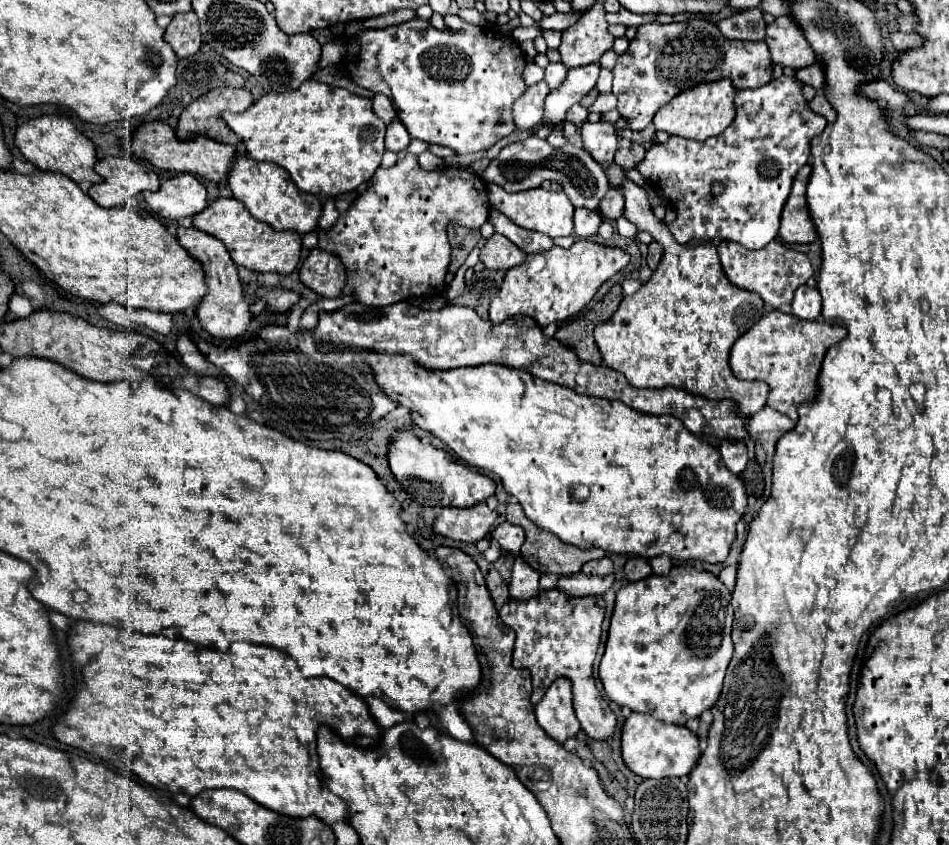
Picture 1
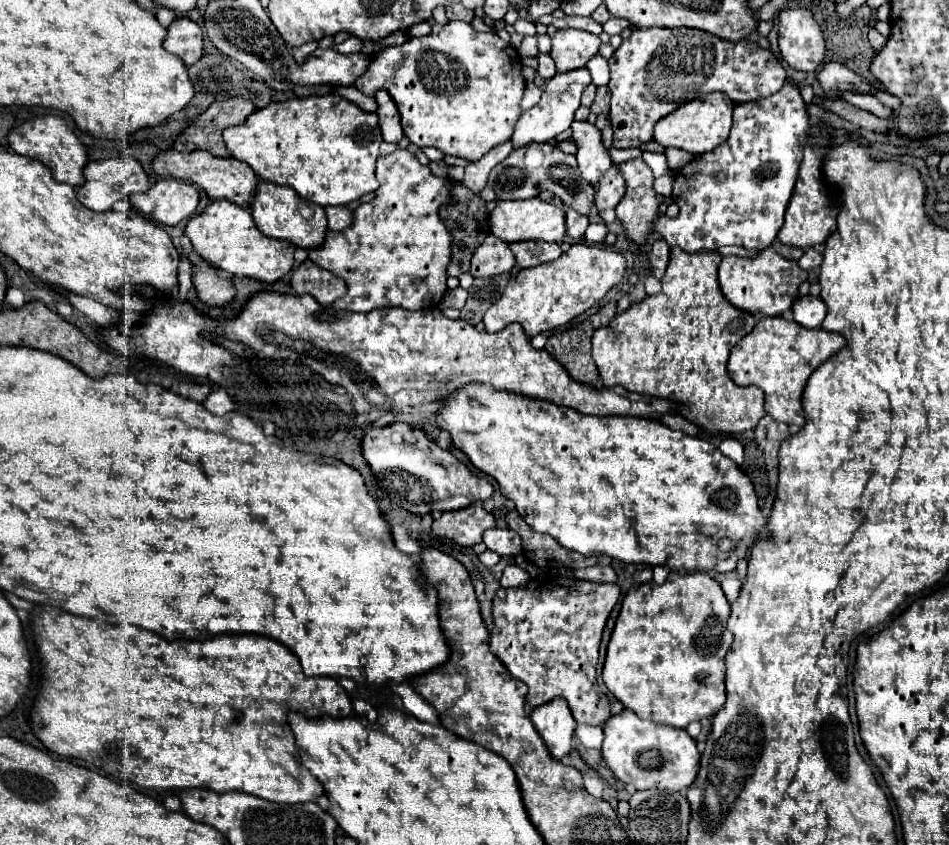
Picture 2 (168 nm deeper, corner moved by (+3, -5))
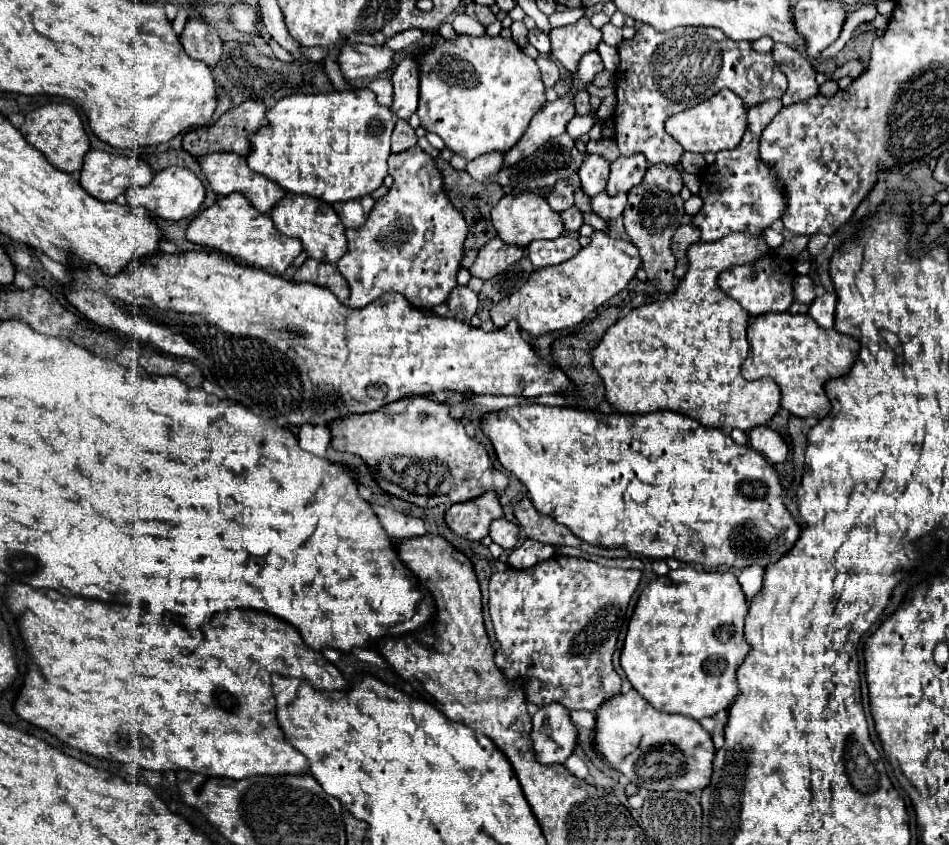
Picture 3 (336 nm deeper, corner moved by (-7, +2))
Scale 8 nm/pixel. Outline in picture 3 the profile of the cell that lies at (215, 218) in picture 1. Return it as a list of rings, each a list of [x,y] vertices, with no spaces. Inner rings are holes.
[[[238,192],[228,196],[218,196],[212,206],[208,206],[190,222],[186,230],[186,238],[196,246],[220,250],[250,266],[256,266],[274,274],[284,274],[284,270],[292,264],[292,260],[302,252],[302,242],[298,238],[290,238],[280,230],[276,230],[270,216],[260,214]]]

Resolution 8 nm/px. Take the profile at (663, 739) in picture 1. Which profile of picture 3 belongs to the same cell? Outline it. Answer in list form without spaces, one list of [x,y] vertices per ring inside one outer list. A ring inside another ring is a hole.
[[[636,690],[616,694],[596,710],[594,750],[614,770],[622,772],[632,784],[646,790],[704,790],[712,778],[714,744],[698,720],[680,714],[666,714],[652,708]]]

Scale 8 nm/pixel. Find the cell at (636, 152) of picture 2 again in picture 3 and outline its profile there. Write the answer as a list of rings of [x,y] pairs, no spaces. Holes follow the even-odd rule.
[[[602,138],[602,140],[598,140],[598,142],[588,142],[586,144],[586,152],[588,154],[600,154],[600,156],[604,156],[608,162],[614,162],[616,158],[618,158],[618,146],[616,146],[616,142],[614,142],[614,138]]]

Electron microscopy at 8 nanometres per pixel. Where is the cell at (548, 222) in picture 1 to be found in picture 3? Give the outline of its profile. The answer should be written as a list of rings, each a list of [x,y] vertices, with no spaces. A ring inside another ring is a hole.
[[[520,192],[520,194],[504,196],[492,210],[492,224],[494,224],[500,240],[504,240],[506,244],[522,246],[522,248],[526,248],[534,240],[540,240],[540,238],[552,240],[552,238],[558,238],[560,234],[564,234],[558,212],[554,212],[548,206],[546,198],[542,198],[534,192]]]

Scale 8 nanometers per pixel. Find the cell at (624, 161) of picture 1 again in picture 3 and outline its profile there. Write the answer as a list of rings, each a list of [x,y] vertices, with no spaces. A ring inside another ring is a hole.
[[[664,164],[650,166],[644,174],[642,184],[630,190],[628,204],[624,210],[624,228],[628,232],[628,238],[640,250],[642,266],[648,272],[648,280],[664,294],[672,294],[676,290],[676,284],[674,284],[676,256],[672,252],[672,236],[686,216],[684,200],[680,198],[682,188],[684,188],[682,174],[676,166],[674,168]]]

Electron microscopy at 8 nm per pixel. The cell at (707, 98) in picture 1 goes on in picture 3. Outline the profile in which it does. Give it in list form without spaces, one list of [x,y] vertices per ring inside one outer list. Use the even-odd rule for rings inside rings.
[[[722,90],[716,96],[712,96],[710,100],[668,118],[666,132],[674,140],[678,140],[680,146],[688,152],[716,154],[726,148],[736,148],[740,144],[744,130],[746,130],[746,124],[748,124],[746,122],[746,106],[744,106],[744,102],[740,102],[740,96],[732,94],[732,90]]]

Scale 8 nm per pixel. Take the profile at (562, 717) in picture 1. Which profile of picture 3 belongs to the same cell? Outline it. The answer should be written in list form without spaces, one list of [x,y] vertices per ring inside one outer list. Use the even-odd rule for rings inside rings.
[[[560,704],[542,706],[532,716],[532,748],[540,764],[562,764],[576,746],[576,728]]]

